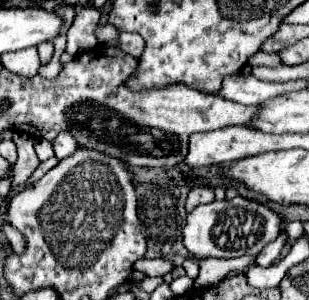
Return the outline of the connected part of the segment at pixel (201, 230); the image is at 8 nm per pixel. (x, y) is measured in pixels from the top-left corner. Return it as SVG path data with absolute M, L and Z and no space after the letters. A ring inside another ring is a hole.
M235 196L231 200L215 200L209 204L197 206L191 214L187 214L187 224L183 228L183 244L193 254L182 263L186 275L195 280L199 274L198 261L201 258L237 258L237 256L255 256L263 250L265 244L273 242L281 232L283 218L267 208L265 204L257 200L249 200L243 196ZM217 226L221 226L223 232L227 232L227 246L219 248L215 244Z

